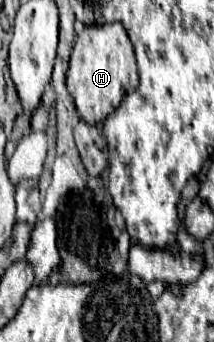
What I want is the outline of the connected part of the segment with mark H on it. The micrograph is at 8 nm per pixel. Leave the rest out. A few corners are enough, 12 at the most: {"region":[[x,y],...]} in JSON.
{"region":[[119,21],[79,33],[67,89],[103,123],[139,83]]}

